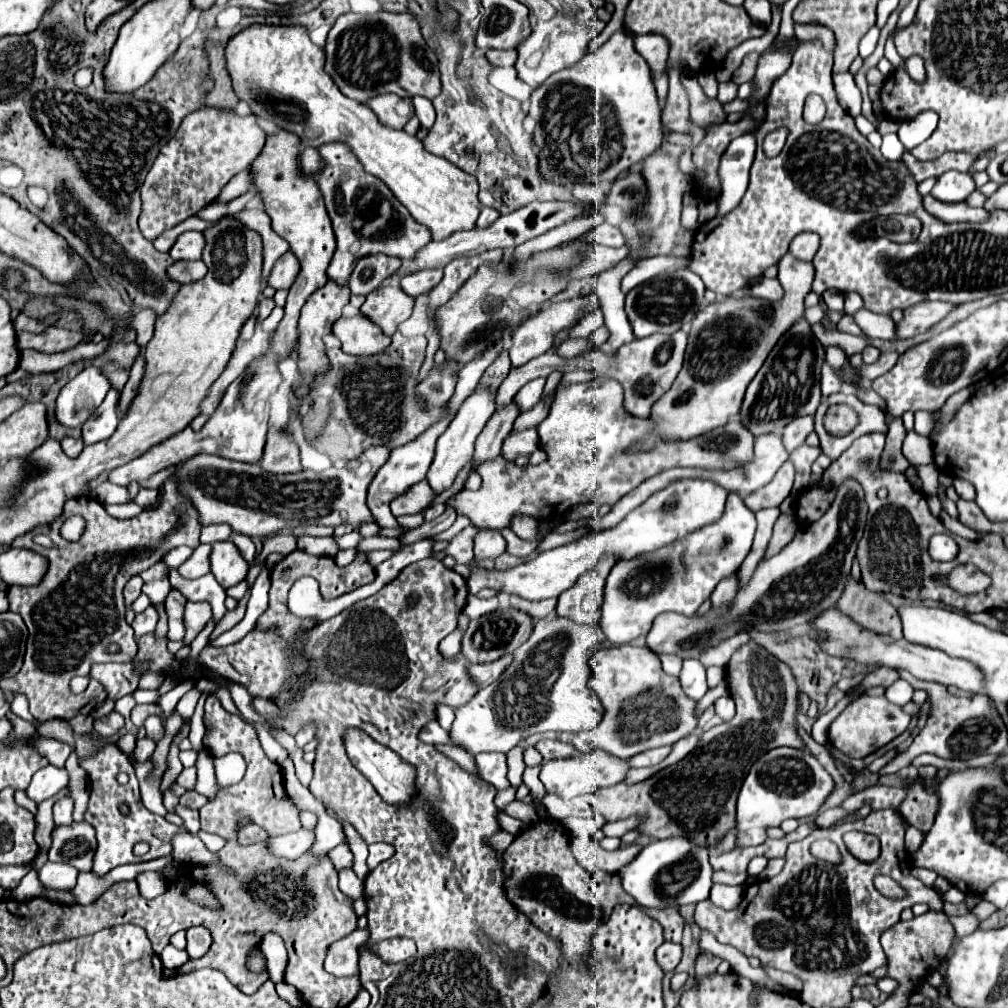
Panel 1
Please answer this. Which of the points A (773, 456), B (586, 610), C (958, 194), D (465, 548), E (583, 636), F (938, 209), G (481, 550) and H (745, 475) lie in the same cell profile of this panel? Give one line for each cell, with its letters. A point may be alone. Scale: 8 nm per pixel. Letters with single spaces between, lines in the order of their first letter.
A H
B
C
D
E
F
G

